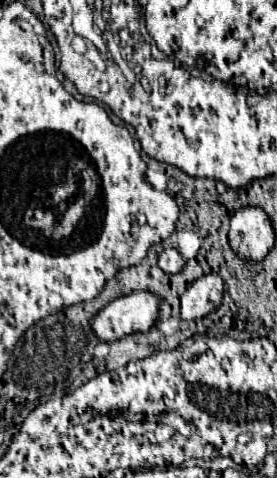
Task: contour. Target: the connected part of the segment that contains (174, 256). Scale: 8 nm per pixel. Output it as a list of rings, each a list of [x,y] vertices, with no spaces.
[[[164,248],[158,254],[158,266],[168,274],[176,274],[184,268],[184,260],[176,248]]]

